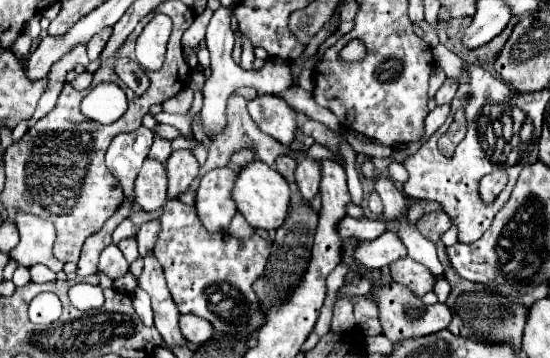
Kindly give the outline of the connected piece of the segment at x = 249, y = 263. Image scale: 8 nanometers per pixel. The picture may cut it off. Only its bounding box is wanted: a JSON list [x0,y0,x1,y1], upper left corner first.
[154,199,270,337]

